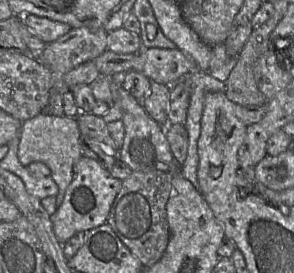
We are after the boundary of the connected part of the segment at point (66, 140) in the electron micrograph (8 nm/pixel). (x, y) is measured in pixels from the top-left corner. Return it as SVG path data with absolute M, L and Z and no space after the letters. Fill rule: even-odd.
M42 112L22 122L17 156L20 163L26 167L32 162L42 162L50 169L50 176L58 186L58 208L62 204L66 188L72 181L74 165L82 156L77 118L58 117Z

